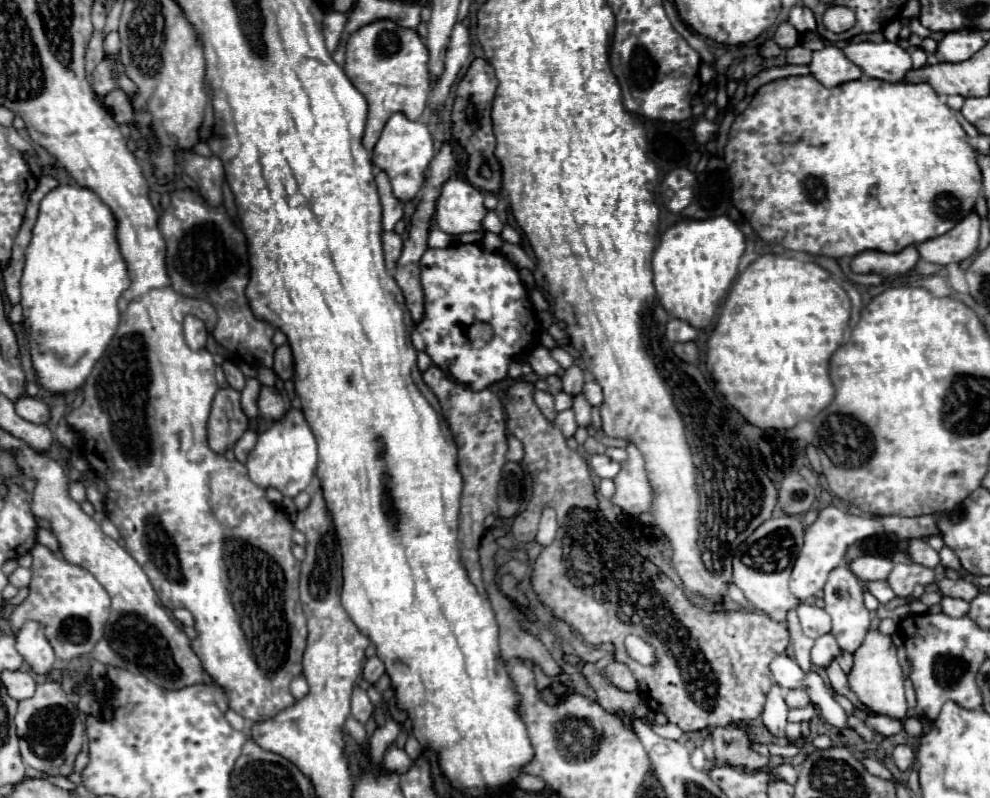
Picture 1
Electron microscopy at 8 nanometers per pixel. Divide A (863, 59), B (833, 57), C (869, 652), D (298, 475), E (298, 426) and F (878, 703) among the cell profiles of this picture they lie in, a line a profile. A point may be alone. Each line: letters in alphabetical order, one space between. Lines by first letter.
A
B
C F
D E

